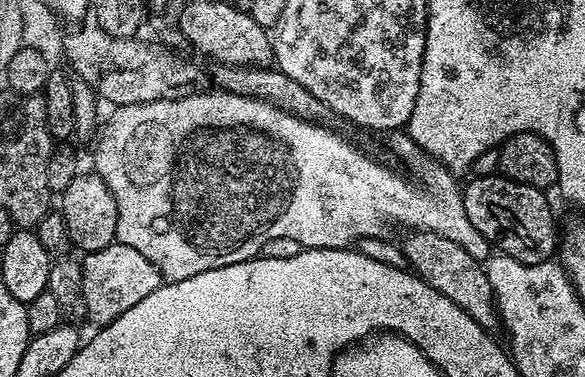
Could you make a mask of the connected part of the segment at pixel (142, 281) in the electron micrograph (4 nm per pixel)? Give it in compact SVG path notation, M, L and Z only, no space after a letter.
M118 241L106 249L87 252L80 264L83 269L82 285L87 318L96 327L113 324L128 309L147 299L162 285L162 276L157 267L138 250Z

